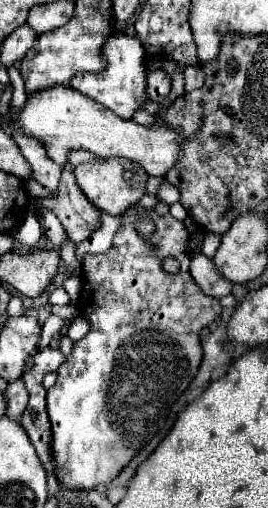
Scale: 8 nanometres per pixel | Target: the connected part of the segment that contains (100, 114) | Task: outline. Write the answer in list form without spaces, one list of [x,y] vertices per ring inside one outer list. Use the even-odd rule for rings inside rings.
[[[68,85],[30,95],[26,107],[18,113],[18,121],[24,133],[38,137],[46,145],[48,157],[58,165],[66,163],[66,153],[70,149],[86,149],[96,157],[126,157],[142,165],[148,175],[156,177],[164,177],[176,165],[186,137],[178,127],[168,127],[164,119],[152,125],[138,125],[132,119],[126,121]]]

